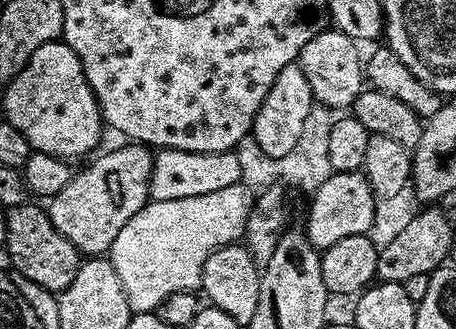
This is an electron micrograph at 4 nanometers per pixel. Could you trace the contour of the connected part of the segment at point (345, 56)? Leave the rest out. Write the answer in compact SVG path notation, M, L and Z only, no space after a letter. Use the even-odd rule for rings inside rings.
M334 30L319 32L305 42L297 63L309 82L314 103L336 110L347 110L354 105L365 87L365 60L362 55L359 57L359 48L356 40Z

